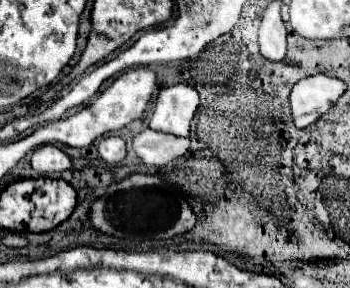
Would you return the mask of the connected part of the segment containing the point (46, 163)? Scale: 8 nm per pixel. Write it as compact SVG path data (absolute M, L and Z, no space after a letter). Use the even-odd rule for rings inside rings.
M46 144L46 146L40 146L38 150L34 150L30 164L38 174L62 172L62 170L70 168L70 158L58 146Z

